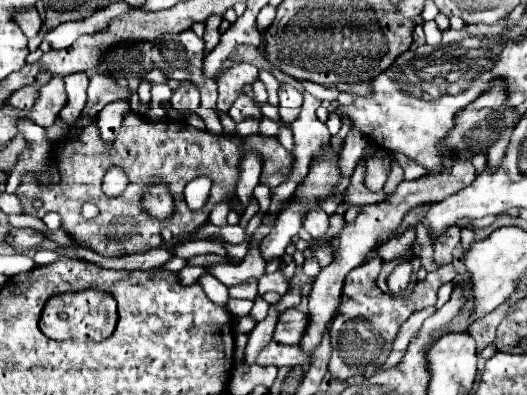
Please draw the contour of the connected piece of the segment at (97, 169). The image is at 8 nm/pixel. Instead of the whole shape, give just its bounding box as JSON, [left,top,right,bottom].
[17,112,293,256]

